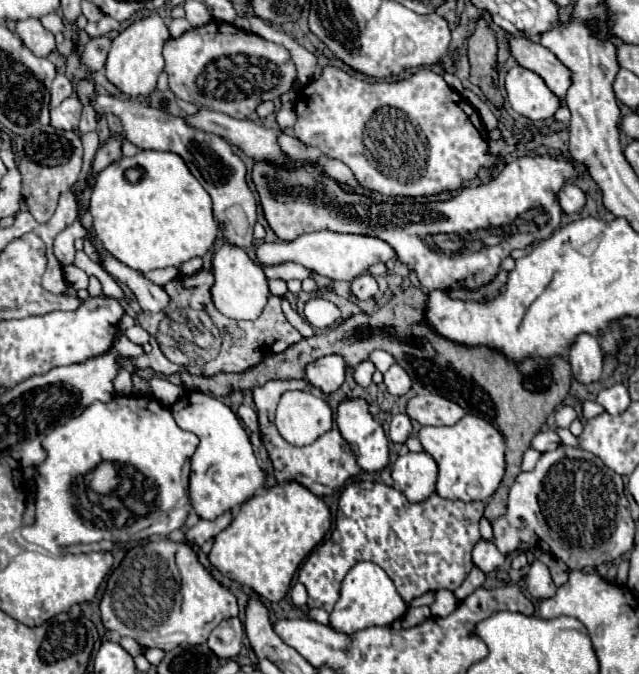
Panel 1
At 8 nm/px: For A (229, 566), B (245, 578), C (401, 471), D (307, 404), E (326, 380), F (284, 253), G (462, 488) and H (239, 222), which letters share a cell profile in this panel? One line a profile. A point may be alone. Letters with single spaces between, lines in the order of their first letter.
A B
C
D
E
F
G
H

